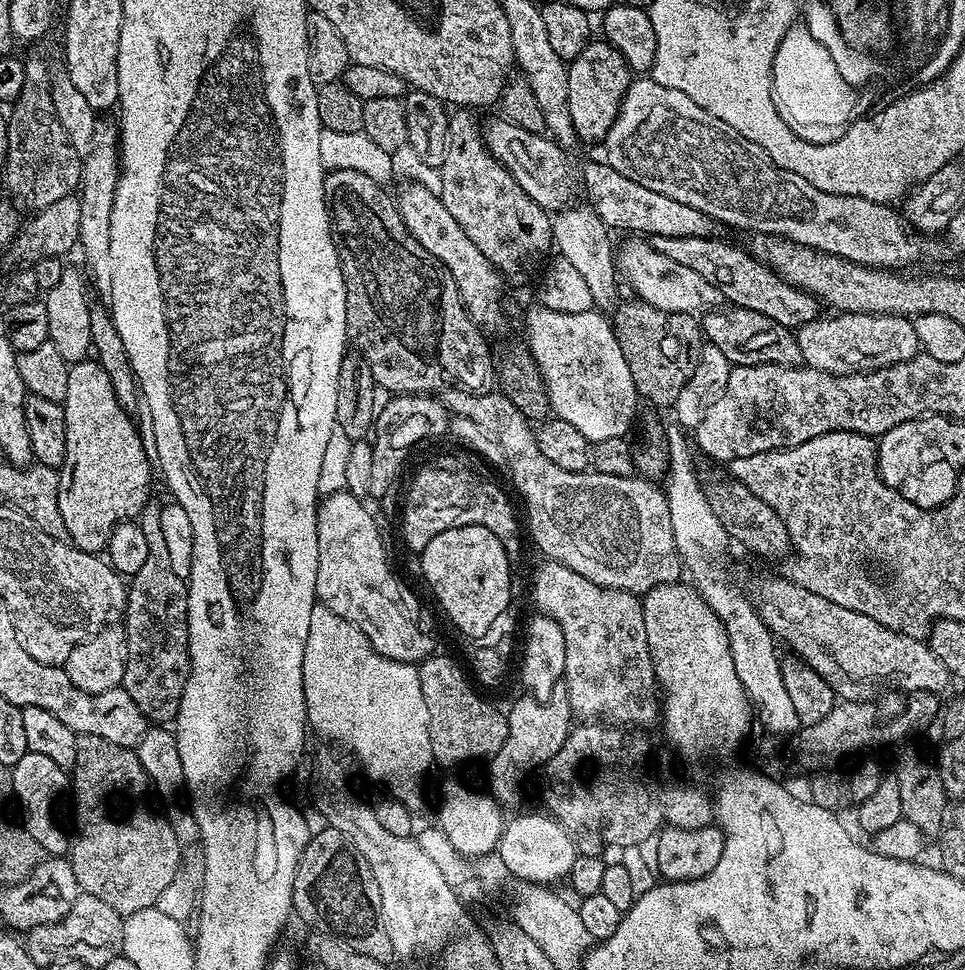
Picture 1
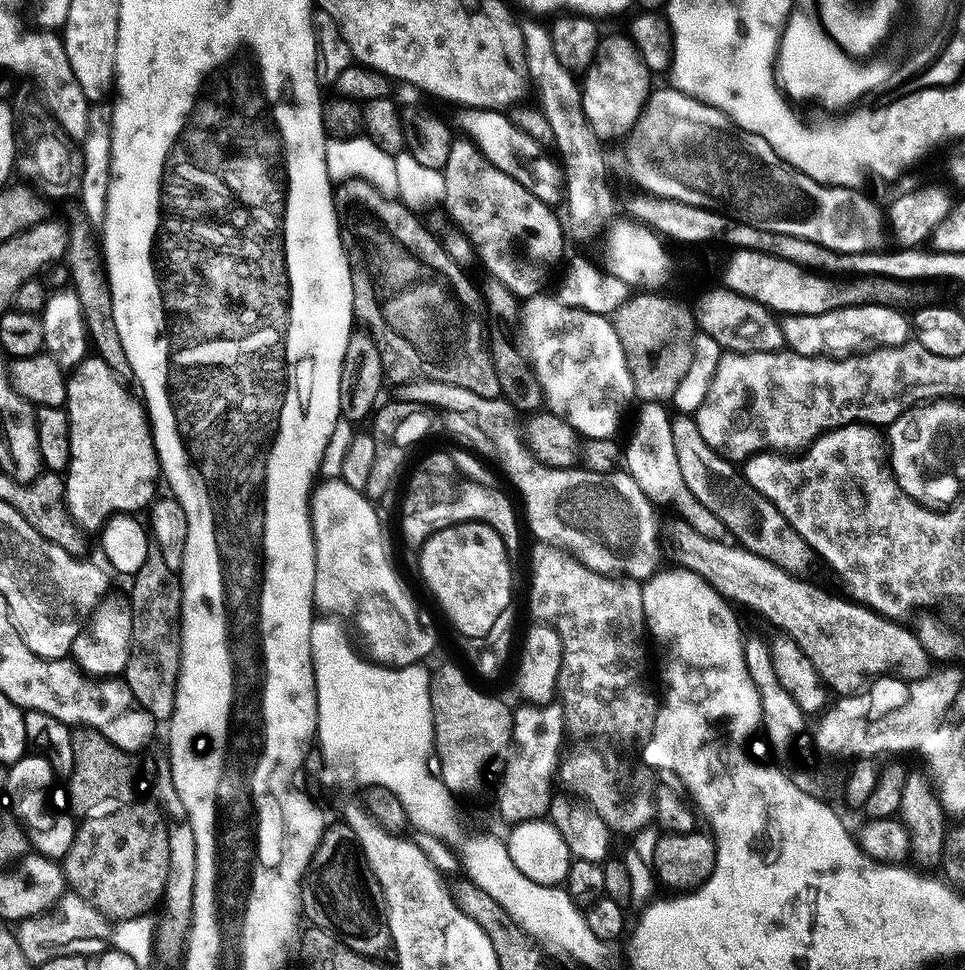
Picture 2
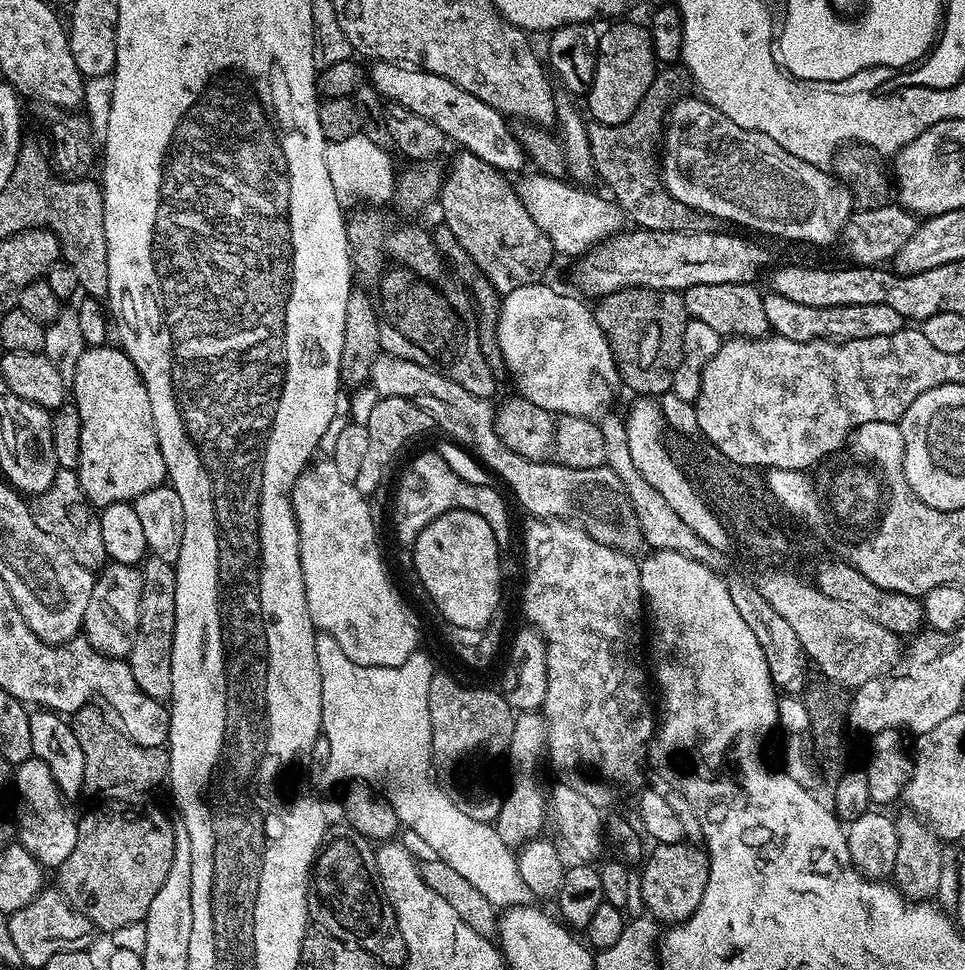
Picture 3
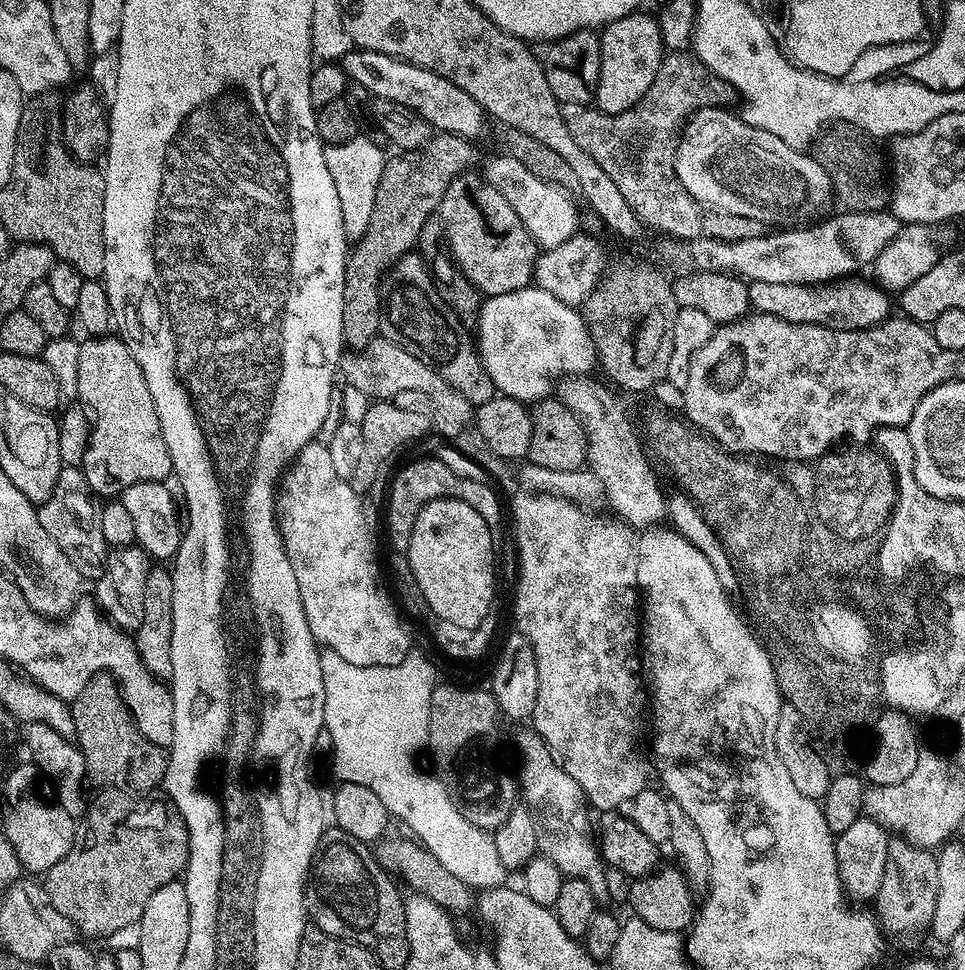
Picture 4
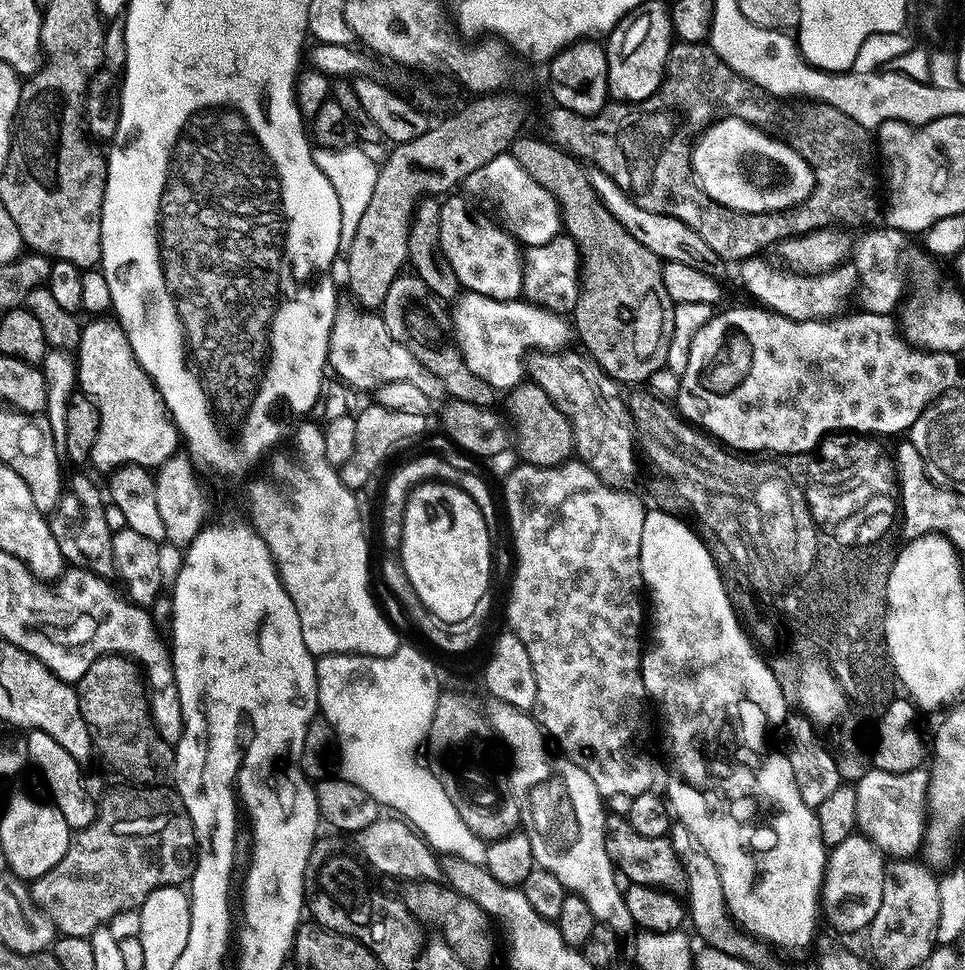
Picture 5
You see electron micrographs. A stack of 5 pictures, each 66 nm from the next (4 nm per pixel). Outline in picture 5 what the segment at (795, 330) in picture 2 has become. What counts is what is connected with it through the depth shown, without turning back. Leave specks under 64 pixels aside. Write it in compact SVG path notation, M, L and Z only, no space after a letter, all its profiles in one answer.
M749 258L739 261L740 280L744 288L753 296L759 307L768 309L769 312L777 312L791 320L832 320L839 317L845 311L844 308L852 300L852 295L857 295L858 280L847 267L833 268L831 272L824 272L820 276L802 276L799 273L789 272L780 268L771 268L770 265L760 260L762 258Z

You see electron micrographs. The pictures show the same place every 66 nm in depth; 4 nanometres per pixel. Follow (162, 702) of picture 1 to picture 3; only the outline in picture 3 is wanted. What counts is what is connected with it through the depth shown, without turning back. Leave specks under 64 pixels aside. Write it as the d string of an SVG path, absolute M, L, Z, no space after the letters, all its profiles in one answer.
M149 555L141 565L143 574L142 602L138 610L138 634L134 634L132 648L126 661L130 674L134 674L134 682L138 682L138 690L142 694L150 694L150 698L161 702L172 699L174 674L172 673L172 651L174 650L174 598L176 597L176 569L163 562L162 558Z

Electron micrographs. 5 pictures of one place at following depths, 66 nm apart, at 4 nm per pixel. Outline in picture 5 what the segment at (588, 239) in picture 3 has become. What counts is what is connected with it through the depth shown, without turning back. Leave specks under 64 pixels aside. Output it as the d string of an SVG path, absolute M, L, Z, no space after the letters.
M510 154L490 158L482 170L474 170L466 181L467 187L476 192L485 192L496 203L500 210L499 217L506 228L520 241L521 245L533 248L542 246L542 242L550 242L550 238L561 235L562 221L558 202L546 190L546 186L538 186L522 166Z

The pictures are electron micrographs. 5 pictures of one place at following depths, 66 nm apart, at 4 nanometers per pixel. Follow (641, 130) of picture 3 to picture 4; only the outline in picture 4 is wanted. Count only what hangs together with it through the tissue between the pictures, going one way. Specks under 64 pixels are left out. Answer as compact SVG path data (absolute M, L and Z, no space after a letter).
M691 51L668 52L658 66L658 74L654 74L654 82L650 82L650 90L646 90L644 97L630 110L617 116L611 116L599 110L576 110L567 117L570 134L574 134L574 142L610 174L614 186L626 198L630 210L636 212L641 224L649 229L657 228L660 232L669 232L669 237L680 242L698 240L702 236L709 236L715 240L738 242L744 238L758 238L765 235L766 226L754 218L731 216L725 212L714 212L698 203L678 182L676 177L676 145L678 137L693 112L700 108L715 108L727 105L730 89L719 76L712 75Z

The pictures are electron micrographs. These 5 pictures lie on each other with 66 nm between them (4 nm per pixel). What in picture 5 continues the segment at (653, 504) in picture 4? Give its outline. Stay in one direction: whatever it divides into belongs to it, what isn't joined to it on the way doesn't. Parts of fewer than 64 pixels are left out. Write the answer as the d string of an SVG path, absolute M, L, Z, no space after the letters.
M562 350L560 352L536 352L533 353L526 362L526 372L531 383L538 385L566 414L566 418L572 427L574 442L576 443L574 452L583 463L588 465L594 474L598 474L601 480L612 489L624 490L632 480L632 475L636 472L636 456L638 457L638 441L634 435L632 426L632 416L628 413L628 405L625 397L620 397L621 385L612 377L608 376L596 365L595 360L579 351Z

